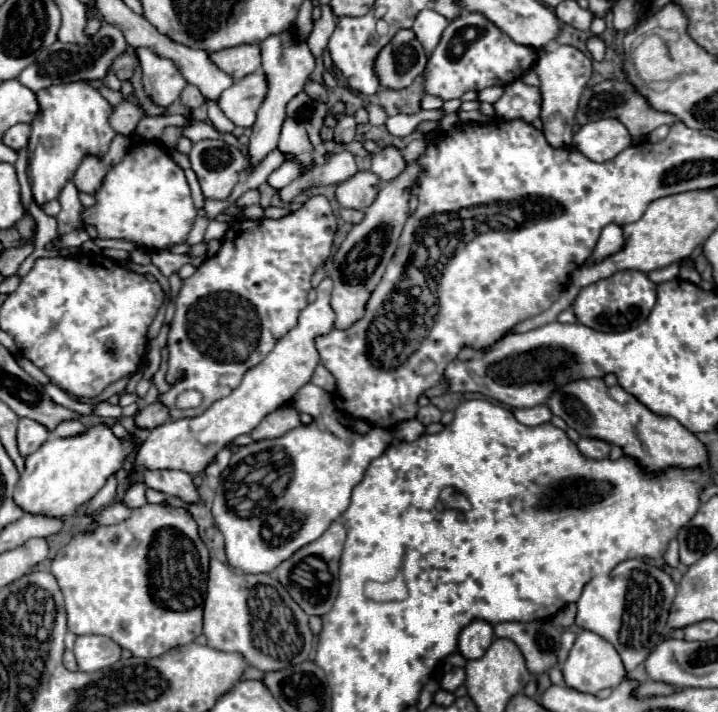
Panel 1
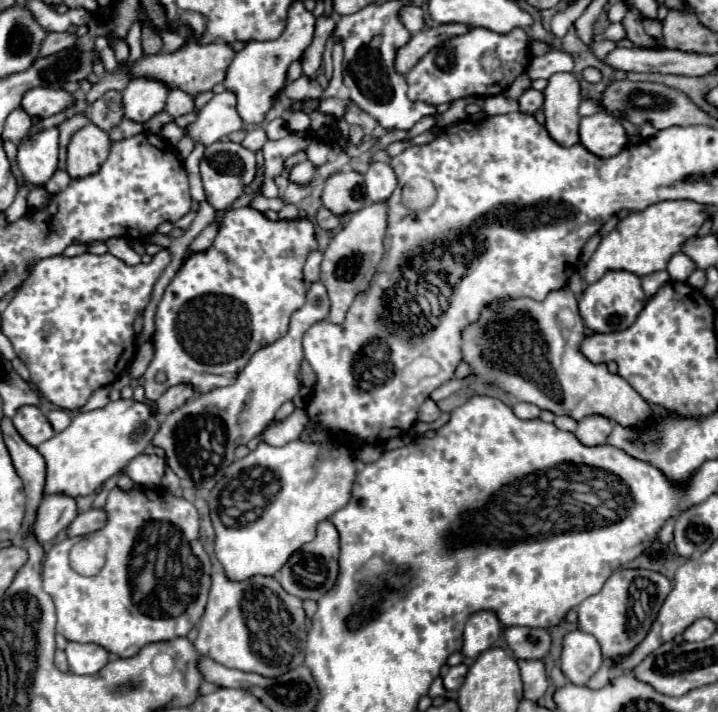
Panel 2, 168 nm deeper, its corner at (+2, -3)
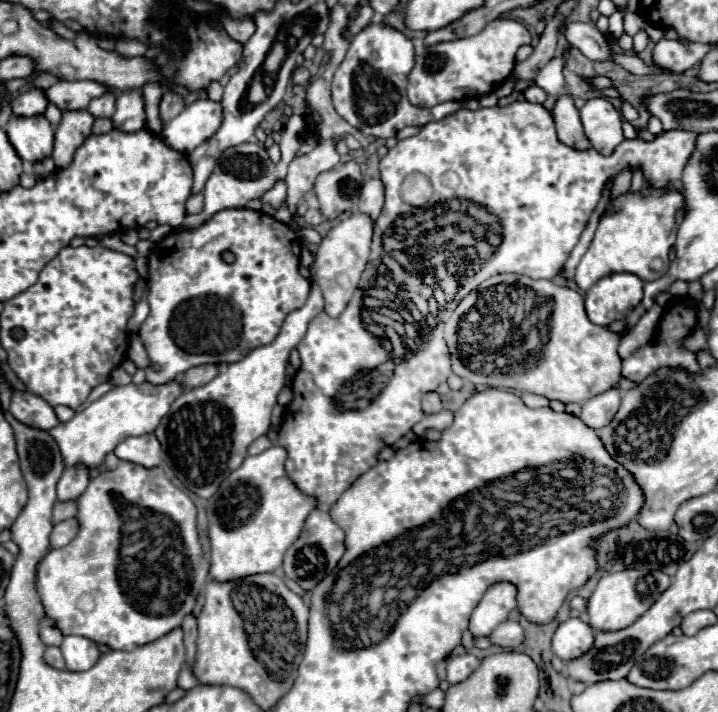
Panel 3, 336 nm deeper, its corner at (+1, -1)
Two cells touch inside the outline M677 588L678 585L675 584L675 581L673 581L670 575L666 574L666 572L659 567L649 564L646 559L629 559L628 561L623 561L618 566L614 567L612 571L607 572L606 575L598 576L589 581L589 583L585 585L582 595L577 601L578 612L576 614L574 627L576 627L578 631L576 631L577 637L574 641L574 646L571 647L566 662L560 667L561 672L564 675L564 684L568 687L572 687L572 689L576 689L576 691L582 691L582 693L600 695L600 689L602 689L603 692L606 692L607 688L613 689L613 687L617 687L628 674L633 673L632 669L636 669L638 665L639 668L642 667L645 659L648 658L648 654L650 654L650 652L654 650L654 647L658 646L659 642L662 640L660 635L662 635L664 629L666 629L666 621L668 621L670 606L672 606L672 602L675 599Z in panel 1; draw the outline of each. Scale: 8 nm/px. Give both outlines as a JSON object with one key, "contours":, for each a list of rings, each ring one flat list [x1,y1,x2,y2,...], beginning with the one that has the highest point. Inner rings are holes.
{"contours":[[[646,559,623,561,606,575,598,576,585,585,577,601,578,612,574,627,578,631,592,631,600,635,602,639,606,639,606,642,611,643,615,651,618,651,627,673,632,674,632,669,636,669,638,665,639,668,642,667,648,654,661,642,660,635,666,629,670,606,675,599,677,588,678,585,670,575,659,567,649,564]],[[581,630,576,631,576,634,574,646,571,647,566,662,560,667,564,675,564,684,576,691,592,695,600,695,600,689,606,692,607,688,617,687,629,674,622,664,618,651,615,651,614,646,606,642,606,639,592,631]]]}

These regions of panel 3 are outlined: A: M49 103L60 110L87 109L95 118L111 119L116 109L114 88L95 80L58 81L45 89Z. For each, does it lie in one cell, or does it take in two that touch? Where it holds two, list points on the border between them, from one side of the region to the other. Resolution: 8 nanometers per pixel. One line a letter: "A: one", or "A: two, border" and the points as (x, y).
A: two, border (114, 92), (107, 92), (95, 97), (86, 108)

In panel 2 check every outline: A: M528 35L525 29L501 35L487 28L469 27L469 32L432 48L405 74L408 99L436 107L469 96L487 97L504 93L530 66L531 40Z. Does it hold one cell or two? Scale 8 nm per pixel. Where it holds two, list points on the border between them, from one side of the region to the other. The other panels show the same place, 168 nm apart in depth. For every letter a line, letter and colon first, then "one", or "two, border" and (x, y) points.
A: one

